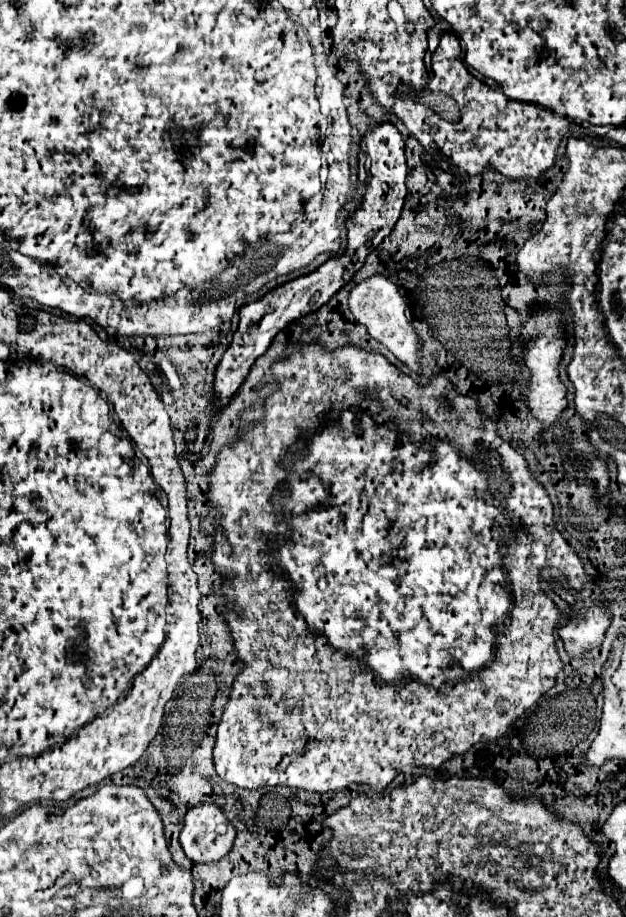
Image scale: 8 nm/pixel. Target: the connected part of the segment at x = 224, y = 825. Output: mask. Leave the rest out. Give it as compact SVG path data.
M202 803L194 807L194 811L188 811L180 833L180 845L194 863L214 863L232 849L234 837L236 831L228 823L224 811Z

